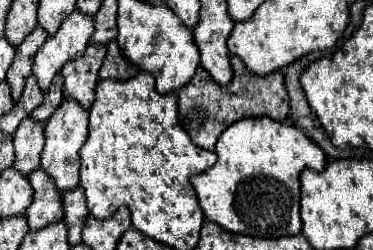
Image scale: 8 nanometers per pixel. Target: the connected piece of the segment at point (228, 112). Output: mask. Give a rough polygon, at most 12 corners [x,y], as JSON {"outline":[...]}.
{"outline":[[232,55],[234,79],[202,67],[178,91],[190,139],[212,151],[244,117],[286,121],[282,71],[258,77]]}

